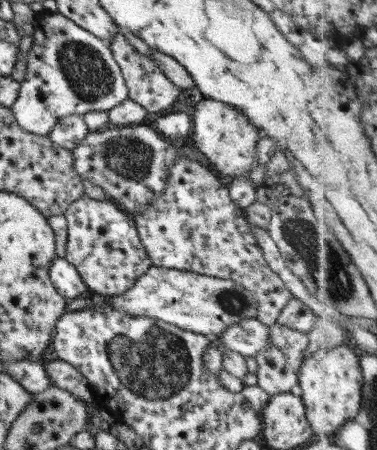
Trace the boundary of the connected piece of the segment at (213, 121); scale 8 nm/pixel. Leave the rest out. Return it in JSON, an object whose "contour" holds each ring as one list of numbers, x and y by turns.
{"contour":[[204,98,194,105,191,125,191,144,206,157,209,168,220,173,224,180,250,173,258,166,255,145,261,134,232,106]]}

